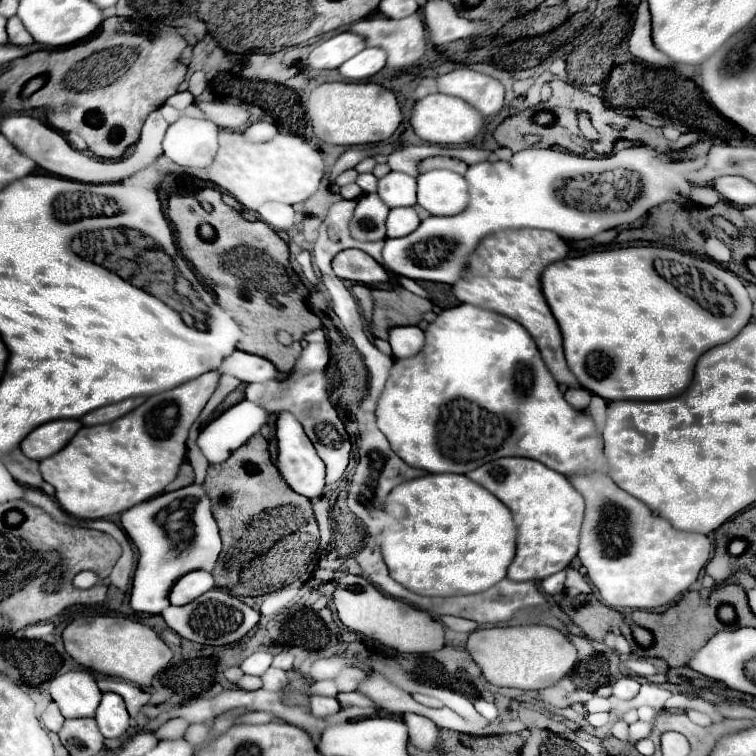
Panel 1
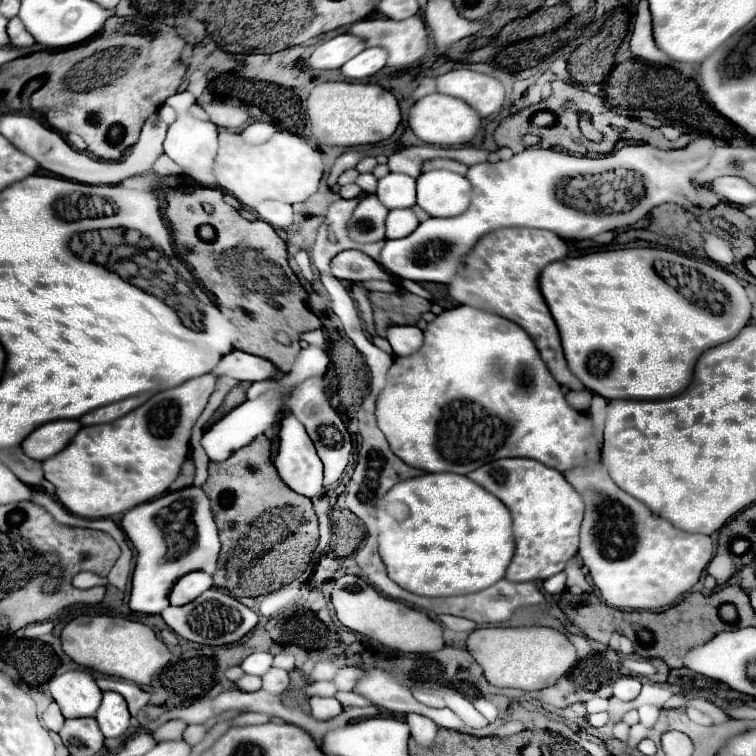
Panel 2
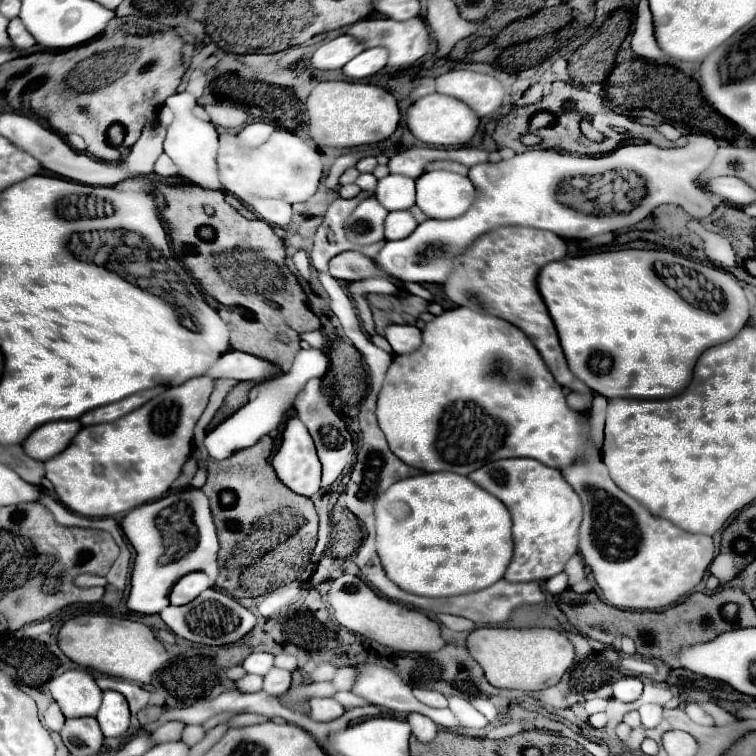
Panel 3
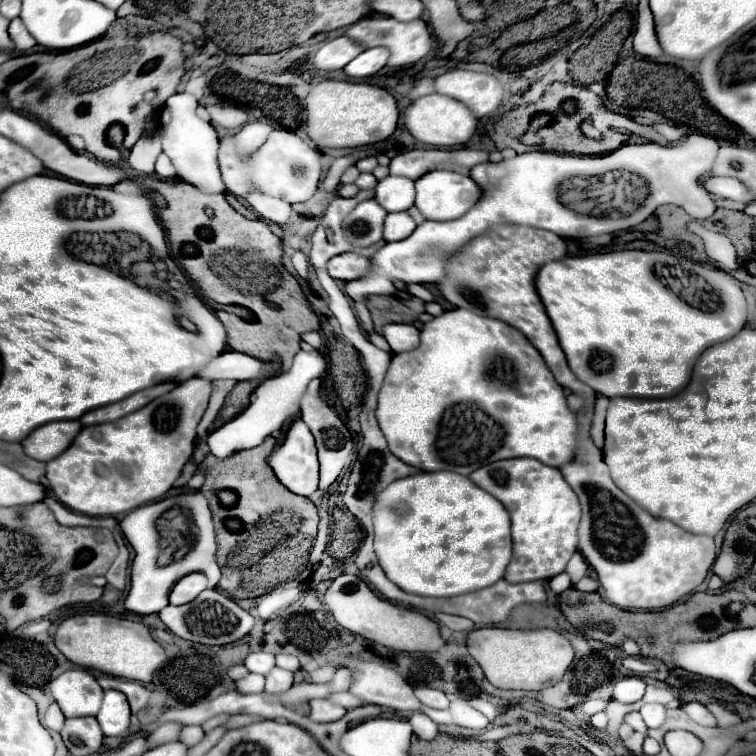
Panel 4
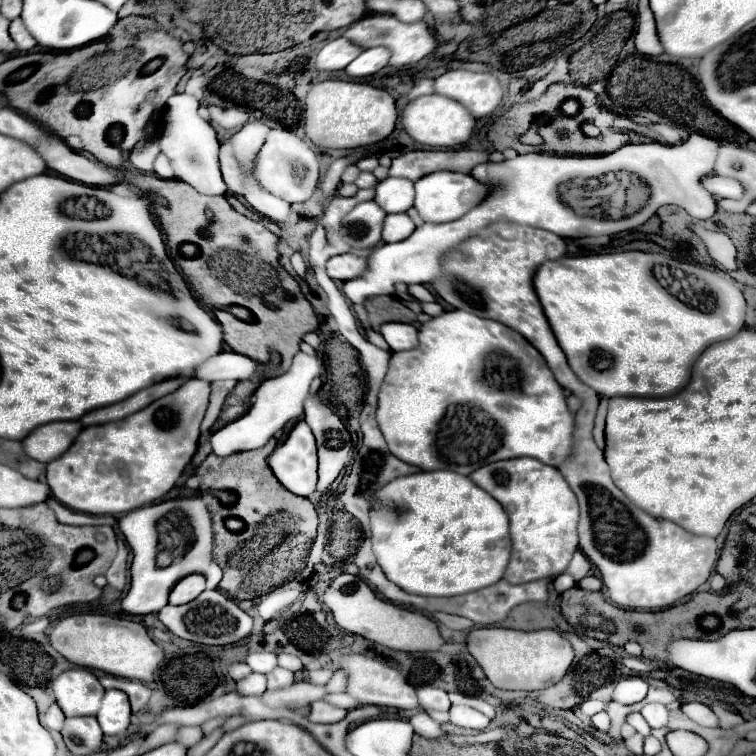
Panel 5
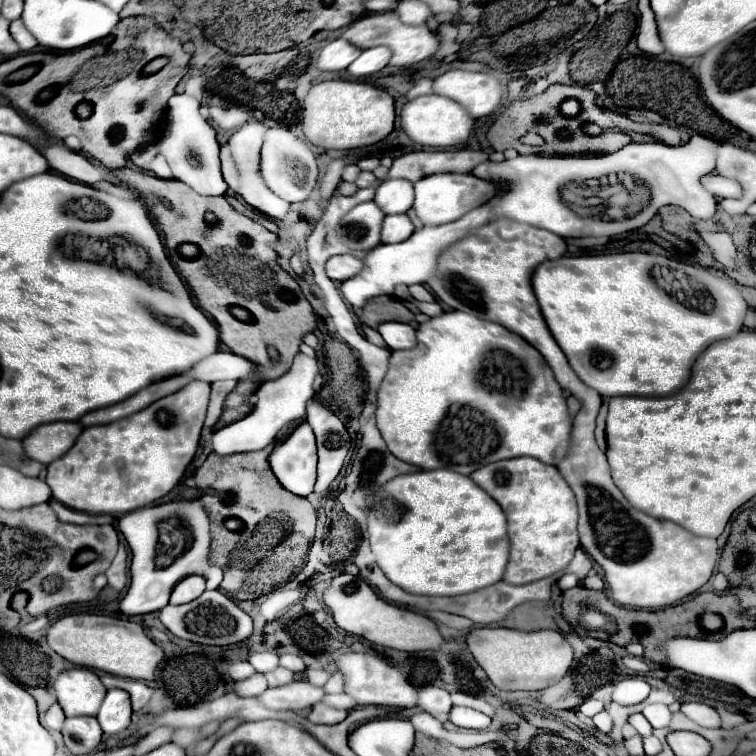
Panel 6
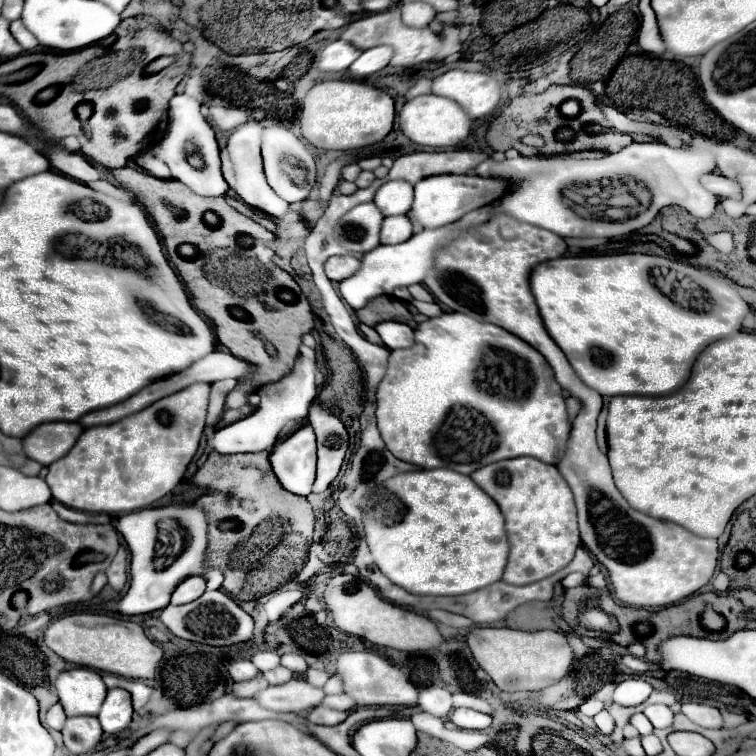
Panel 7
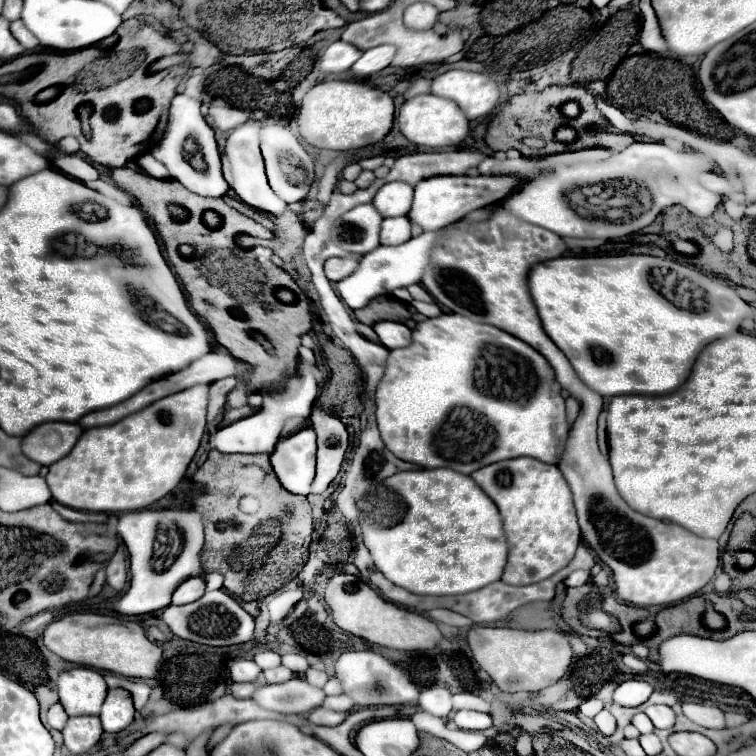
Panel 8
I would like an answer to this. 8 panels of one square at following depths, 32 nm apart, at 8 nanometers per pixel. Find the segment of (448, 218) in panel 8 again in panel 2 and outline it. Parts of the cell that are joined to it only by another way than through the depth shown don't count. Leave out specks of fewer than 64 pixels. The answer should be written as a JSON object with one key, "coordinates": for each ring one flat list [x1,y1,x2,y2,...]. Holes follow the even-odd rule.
{"coordinates":[[430,170,418,176,418,206,430,216,462,214,470,204,470,182,450,170]]}

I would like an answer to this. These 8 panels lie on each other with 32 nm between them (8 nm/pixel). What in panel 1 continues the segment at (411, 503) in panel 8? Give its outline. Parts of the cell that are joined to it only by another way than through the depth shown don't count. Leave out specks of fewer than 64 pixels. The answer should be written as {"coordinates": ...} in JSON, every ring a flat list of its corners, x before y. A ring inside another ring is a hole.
{"coordinates":[[428,474,396,486,382,508,388,522,382,532,382,554,390,576,420,596,460,596,486,592,506,578,516,552,516,524,512,512,486,488,462,474]]}

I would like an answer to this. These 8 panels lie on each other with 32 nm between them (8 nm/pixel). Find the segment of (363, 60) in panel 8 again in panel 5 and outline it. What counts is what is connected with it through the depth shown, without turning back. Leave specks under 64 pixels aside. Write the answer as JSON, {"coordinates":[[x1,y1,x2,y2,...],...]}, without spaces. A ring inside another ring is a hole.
{"coordinates":[[368,48,364,50,356,60,352,60,346,68,346,74,352,78,366,78,376,74,380,68,384,68,388,64,390,58,390,50,388,48]]}

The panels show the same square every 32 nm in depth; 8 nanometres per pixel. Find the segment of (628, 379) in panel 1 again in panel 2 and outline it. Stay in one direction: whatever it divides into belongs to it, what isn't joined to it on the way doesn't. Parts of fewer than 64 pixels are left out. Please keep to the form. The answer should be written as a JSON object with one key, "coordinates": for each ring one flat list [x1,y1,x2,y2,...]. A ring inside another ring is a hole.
{"coordinates":[[620,248,592,252,552,262,540,274,540,290,558,324,564,354,576,356,580,382,606,400,662,400,678,396,688,388,698,356,716,344,732,340,750,320,750,300,736,300,734,312,726,316,700,312,694,302,684,298,654,272,652,250,654,248]]}

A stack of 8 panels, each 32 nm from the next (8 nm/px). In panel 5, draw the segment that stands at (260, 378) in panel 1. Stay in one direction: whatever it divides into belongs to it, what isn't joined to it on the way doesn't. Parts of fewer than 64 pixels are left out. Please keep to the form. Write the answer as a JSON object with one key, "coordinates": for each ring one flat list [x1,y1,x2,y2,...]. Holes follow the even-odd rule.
{"coordinates":[[220,352,220,354,212,356,210,360,206,360,192,374,192,378,202,378,208,382,234,378,240,382,240,380,248,380,248,378,262,378,266,370,268,370,266,364,260,364,260,362,256,362,244,354]]}

